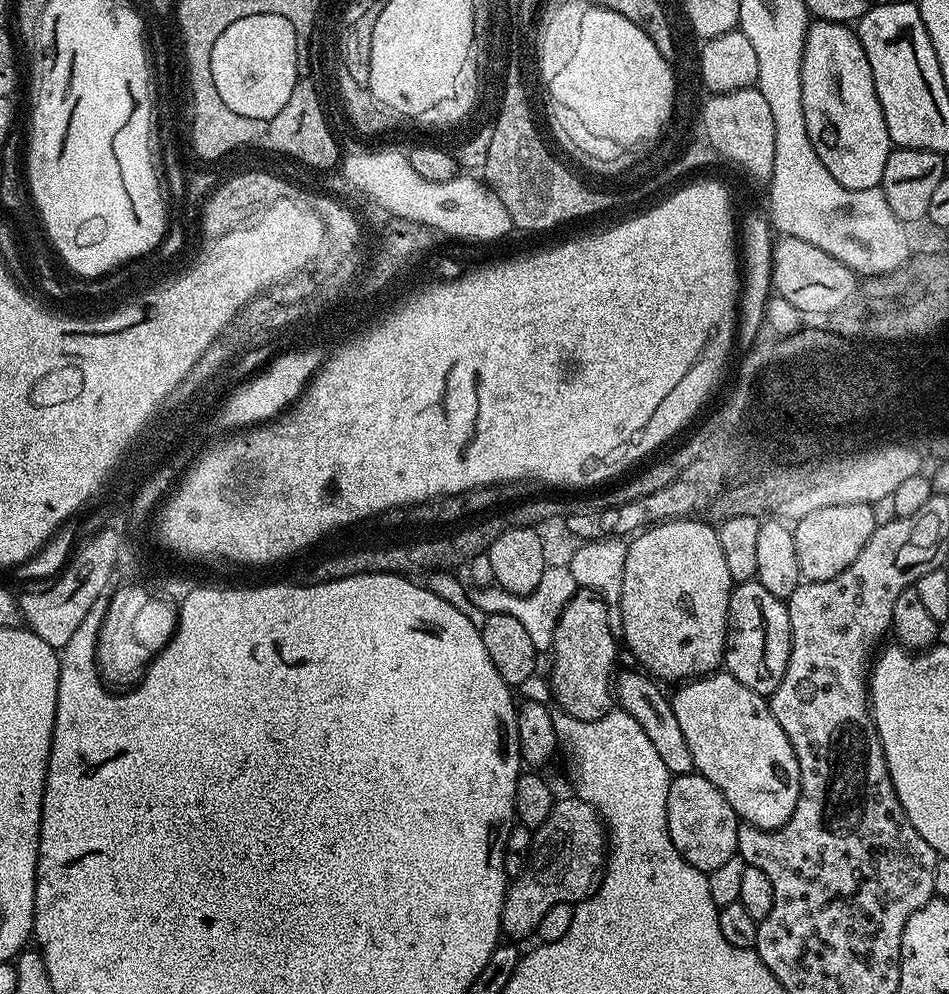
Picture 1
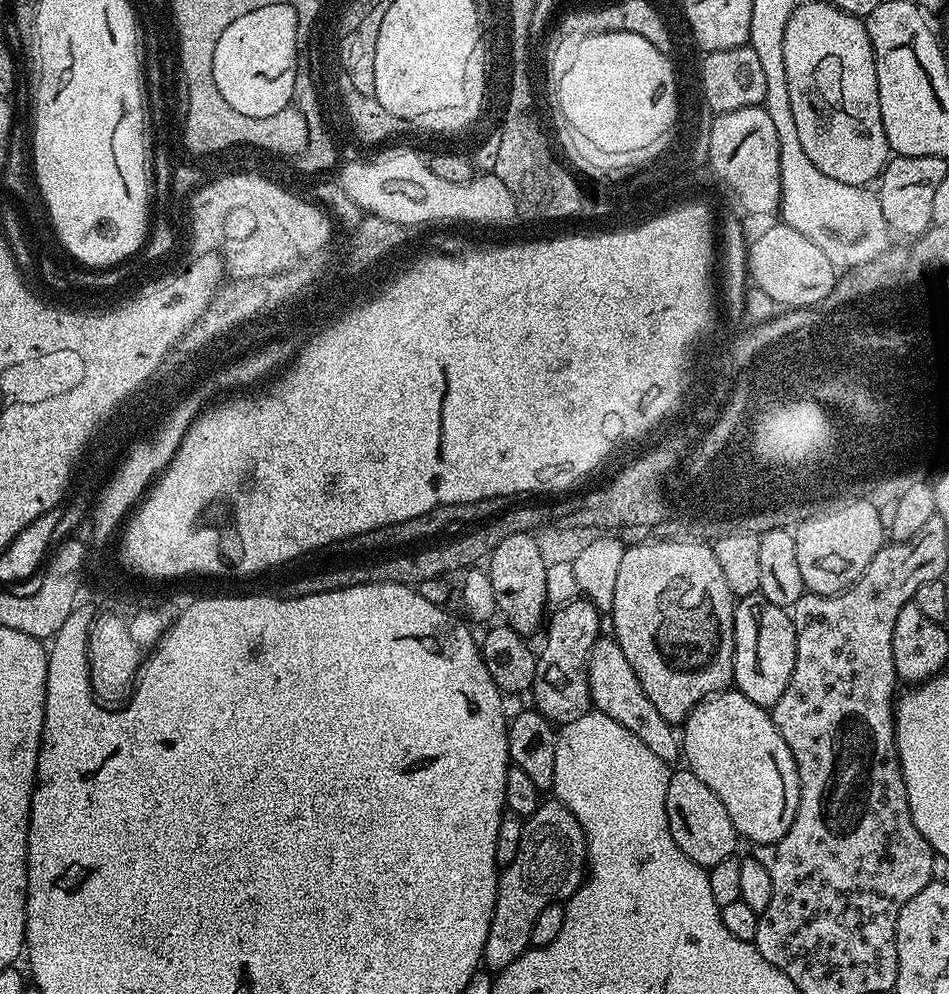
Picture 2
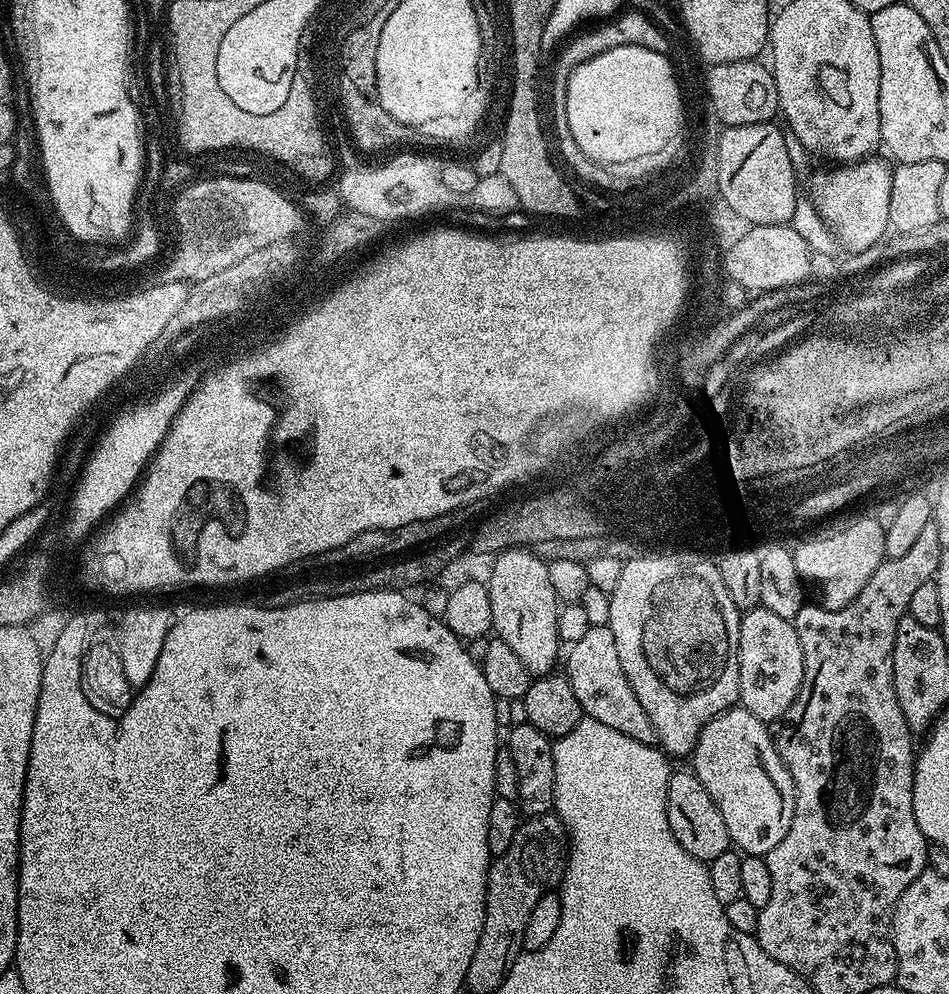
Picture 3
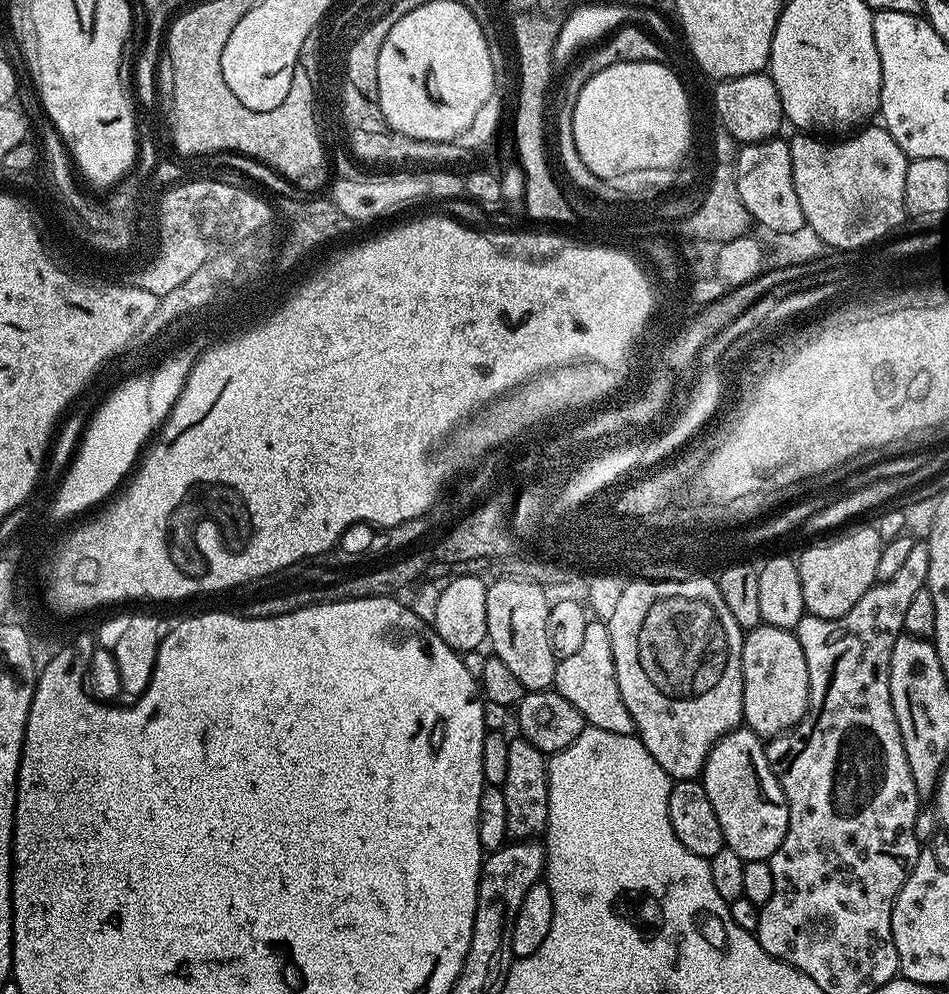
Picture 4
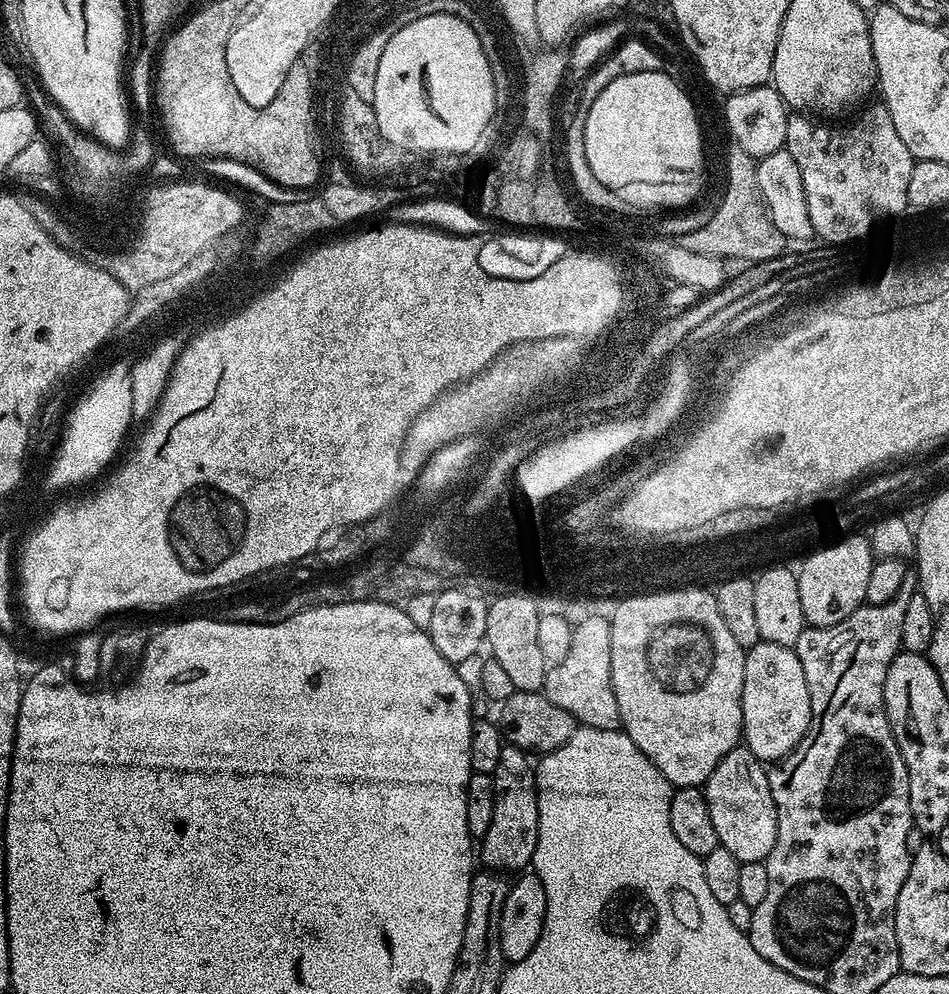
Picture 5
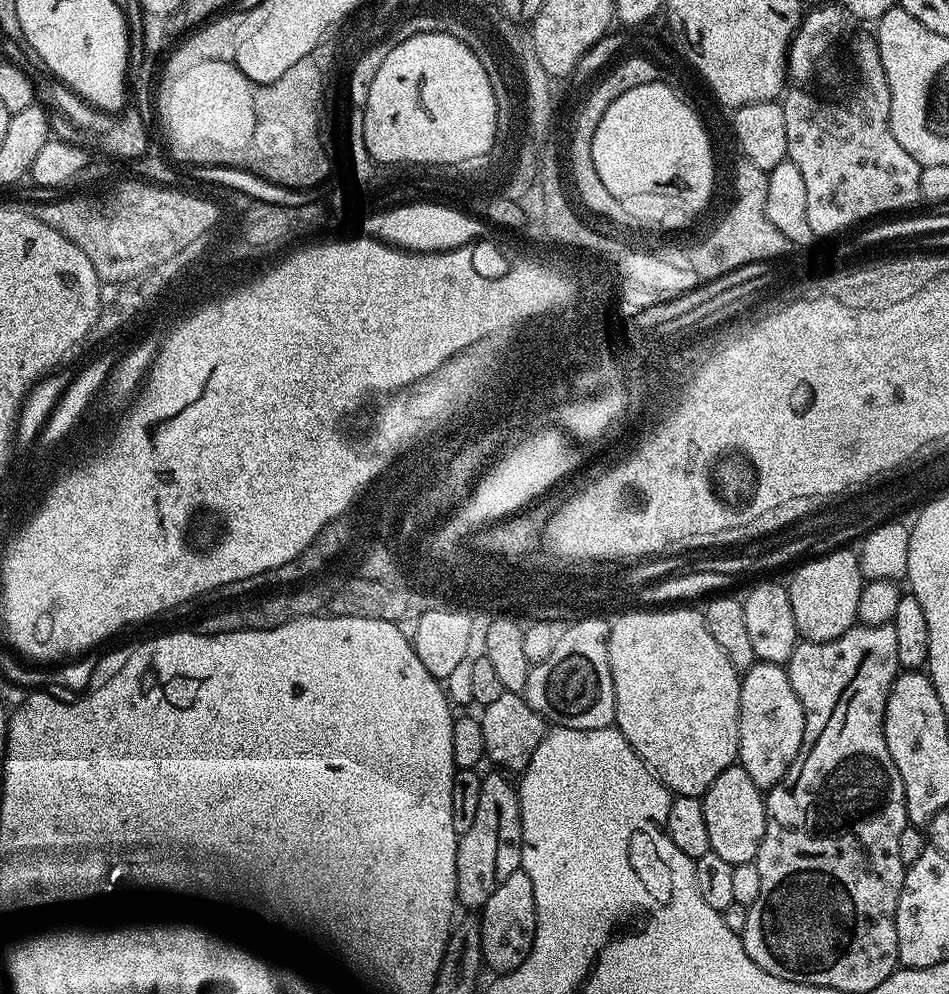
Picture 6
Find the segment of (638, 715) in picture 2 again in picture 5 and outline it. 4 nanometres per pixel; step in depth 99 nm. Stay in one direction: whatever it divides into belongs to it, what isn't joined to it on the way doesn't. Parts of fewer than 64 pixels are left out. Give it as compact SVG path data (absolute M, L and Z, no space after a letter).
M602 617L587 619L572 629L570 650L562 662L551 665L544 680L543 693L562 706L585 728L617 730L621 727L618 702L614 698L614 686L610 674L610 626Z

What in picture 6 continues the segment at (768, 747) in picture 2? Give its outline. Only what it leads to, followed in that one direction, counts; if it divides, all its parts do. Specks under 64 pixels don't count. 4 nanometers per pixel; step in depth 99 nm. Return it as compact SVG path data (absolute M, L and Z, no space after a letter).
M733 766L722 770L718 778L707 788L702 797L706 814L706 830L710 834L711 852L718 858L726 858L731 864L750 864L755 861L758 846L766 830L765 793L746 774L743 766Z

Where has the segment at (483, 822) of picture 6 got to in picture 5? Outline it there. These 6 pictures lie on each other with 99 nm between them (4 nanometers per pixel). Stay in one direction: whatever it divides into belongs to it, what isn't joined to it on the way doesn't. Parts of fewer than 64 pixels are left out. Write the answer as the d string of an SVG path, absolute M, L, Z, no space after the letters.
M511 742L505 743L502 758L498 758L496 771L490 777L493 817L490 830L486 830L483 840L478 844L478 856L484 859L485 869L516 874L531 865L534 846L538 842L538 794L536 769L533 761L528 760L531 760L529 753L524 749L517 748Z

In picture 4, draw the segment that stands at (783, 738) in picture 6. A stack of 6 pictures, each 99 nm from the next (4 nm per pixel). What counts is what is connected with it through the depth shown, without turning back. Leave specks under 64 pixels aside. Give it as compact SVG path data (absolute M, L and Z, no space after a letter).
M763 622L756 628L747 629L742 646L742 674L744 675L743 723L756 736L761 738L780 736L792 729L808 713L810 674L806 666L806 654L802 654L802 646L795 631Z

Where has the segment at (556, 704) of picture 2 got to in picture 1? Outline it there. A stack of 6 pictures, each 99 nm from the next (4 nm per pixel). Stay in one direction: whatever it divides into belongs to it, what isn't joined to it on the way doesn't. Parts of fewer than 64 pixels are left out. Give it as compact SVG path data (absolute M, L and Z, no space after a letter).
M577 587L575 594L566 602L558 618L557 629L550 657L552 657L552 696L556 699L555 707L565 712L565 717L574 720L593 720L602 718L614 708L614 673L616 668L617 633L610 630L610 618L606 602L598 593L589 588Z

